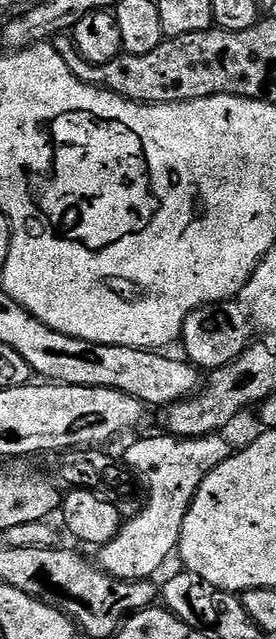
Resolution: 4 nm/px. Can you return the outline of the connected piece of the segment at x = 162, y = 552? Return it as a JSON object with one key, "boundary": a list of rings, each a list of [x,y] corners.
{"boundary":[[[223,434],[192,440],[162,435],[147,436],[129,445],[127,453],[121,456],[123,464],[131,469],[138,483],[143,483],[147,505],[132,520],[128,519],[108,544],[98,549],[98,567],[118,580],[151,580],[162,570],[163,563],[176,555],[185,516],[189,514],[189,506],[201,482],[233,454],[233,447]]]}

